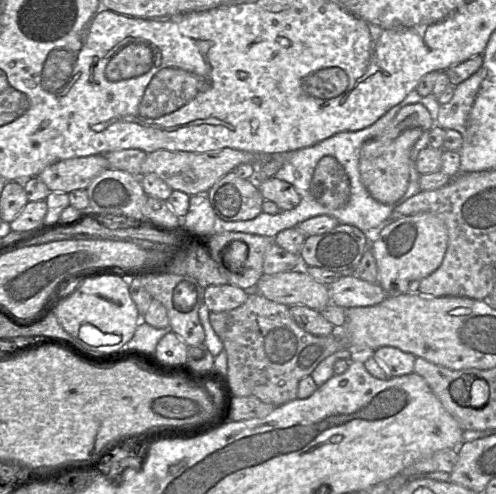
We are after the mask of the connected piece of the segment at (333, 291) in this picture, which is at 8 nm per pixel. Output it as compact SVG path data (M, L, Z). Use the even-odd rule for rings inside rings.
M355 274L342 276L328 289L331 303L343 309L375 306L387 298L378 283L366 282Z

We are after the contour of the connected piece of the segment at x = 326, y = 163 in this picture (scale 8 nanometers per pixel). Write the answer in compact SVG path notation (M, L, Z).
M333 156L318 162L310 184L312 197L321 205L338 209L350 199L350 182L344 167Z

